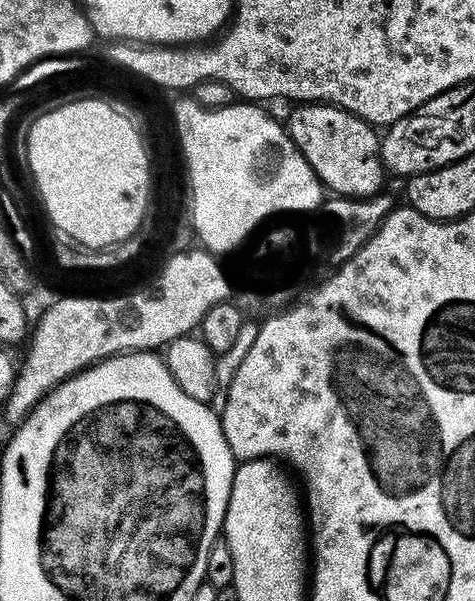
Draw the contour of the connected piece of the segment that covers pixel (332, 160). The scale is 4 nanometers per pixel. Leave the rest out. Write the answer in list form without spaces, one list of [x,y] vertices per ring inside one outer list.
[[[304,102],[293,108],[296,109],[289,114],[288,120],[286,119],[288,137],[306,158],[306,162],[310,162],[314,174],[329,193],[355,200],[371,200],[385,191],[386,173],[384,163],[380,161],[380,136],[373,125],[367,124],[361,116],[356,116],[334,104]]]

